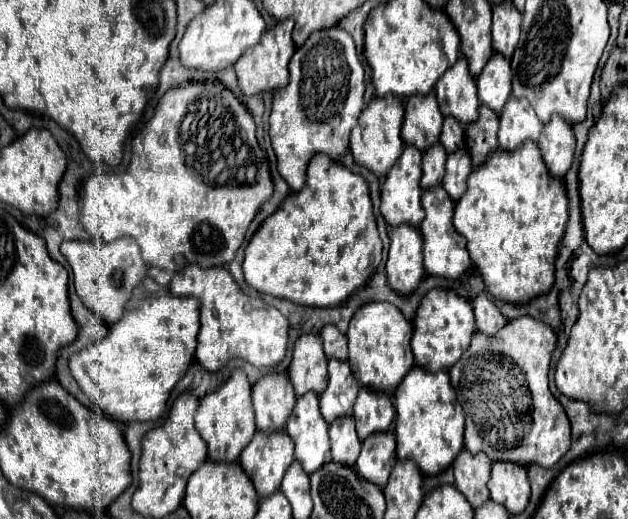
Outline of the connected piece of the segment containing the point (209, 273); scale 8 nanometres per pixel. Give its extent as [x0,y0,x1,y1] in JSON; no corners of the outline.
[169,264,289,372]

